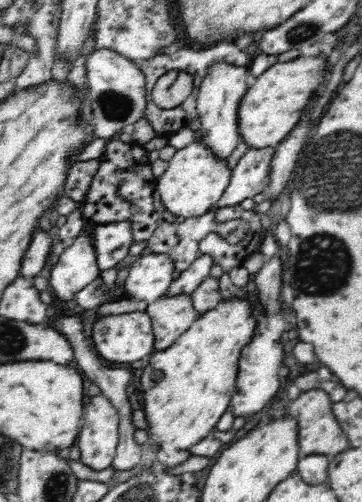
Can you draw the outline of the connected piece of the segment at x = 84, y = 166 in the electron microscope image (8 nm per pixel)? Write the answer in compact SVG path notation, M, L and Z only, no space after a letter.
M100 158L74 162L61 196L66 195L74 201L83 201L98 172L98 164L100 164Z

